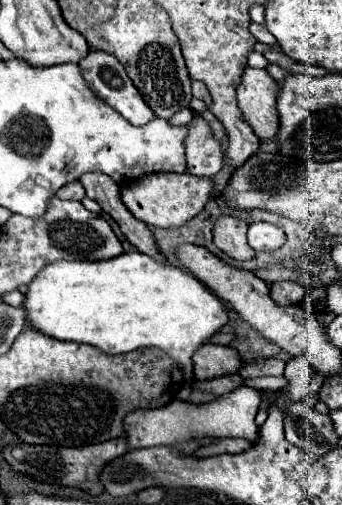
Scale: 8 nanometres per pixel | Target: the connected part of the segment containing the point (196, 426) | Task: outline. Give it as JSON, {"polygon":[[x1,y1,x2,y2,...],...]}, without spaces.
{"polygon":[[241,386,229,394,223,394,213,404,205,404,205,408,193,408,193,404,175,400,165,408,155,408,149,412,133,412,133,416,125,420,125,432,129,446,133,448,149,448,159,444,169,446,189,440,193,436,231,436,257,442,259,426,255,424,255,415,260,403,259,391,249,386]]}

